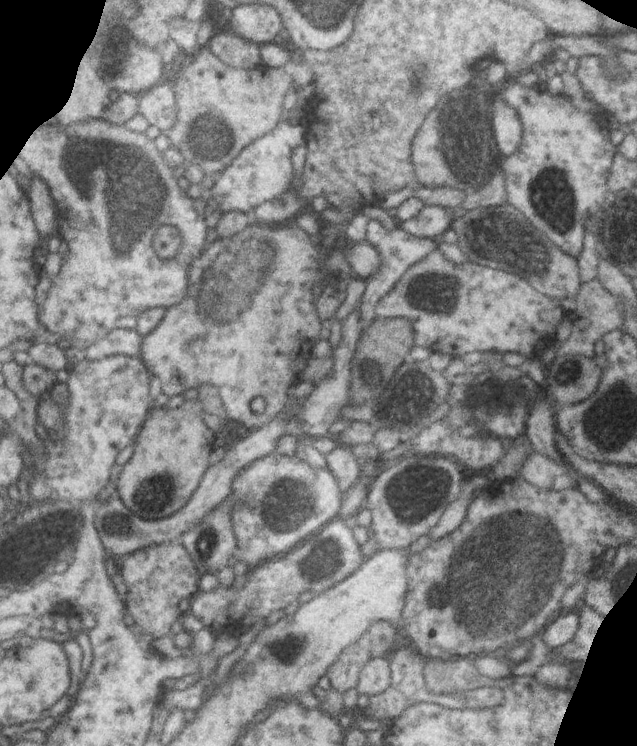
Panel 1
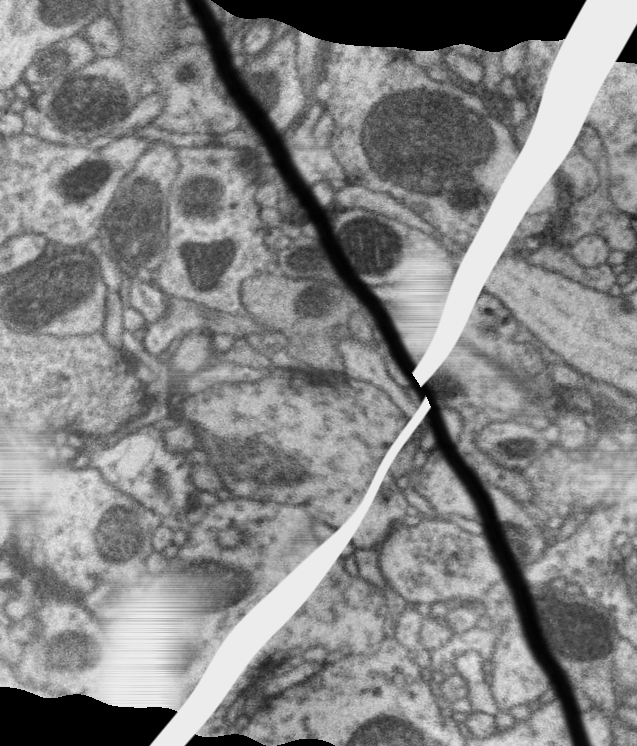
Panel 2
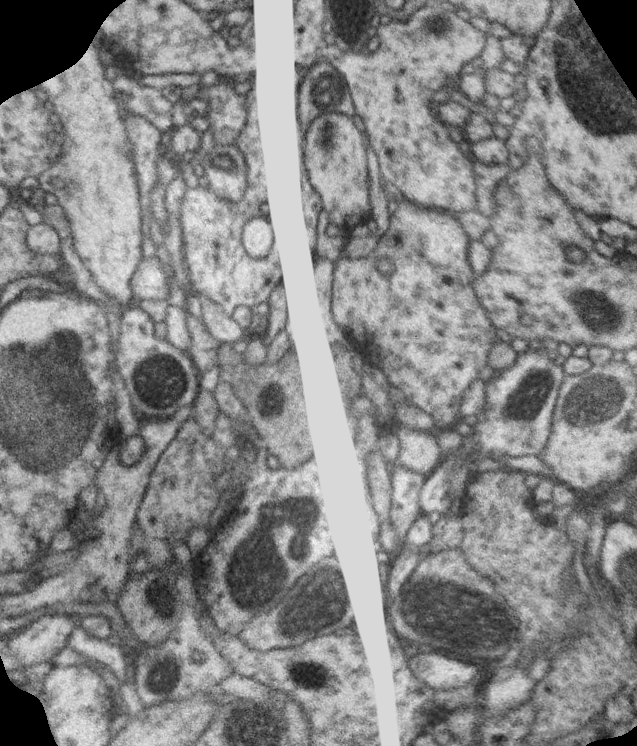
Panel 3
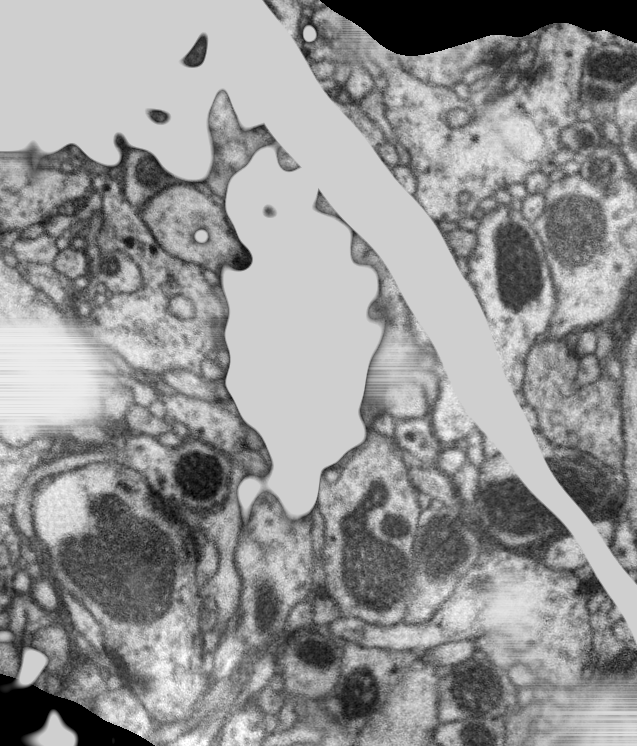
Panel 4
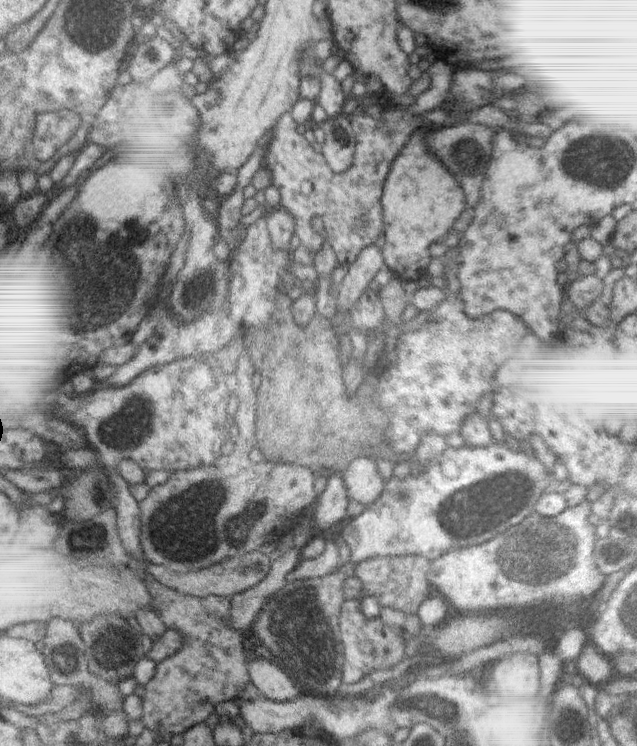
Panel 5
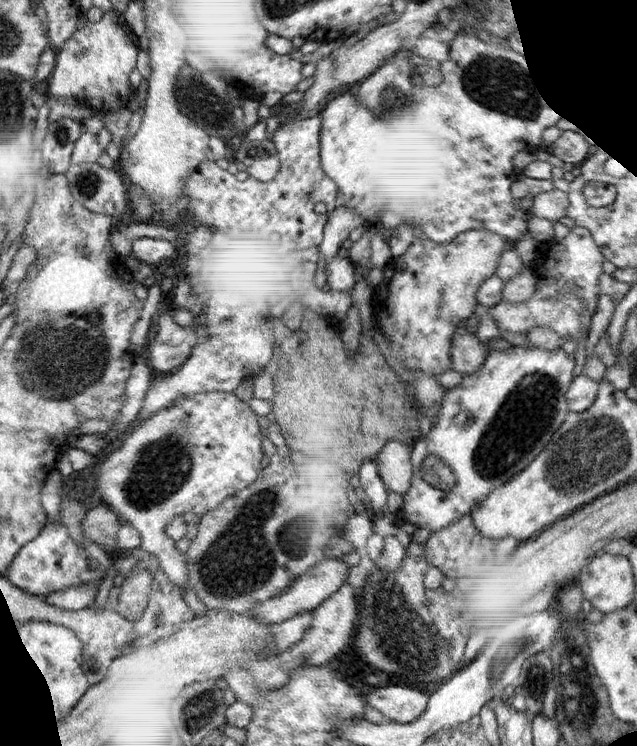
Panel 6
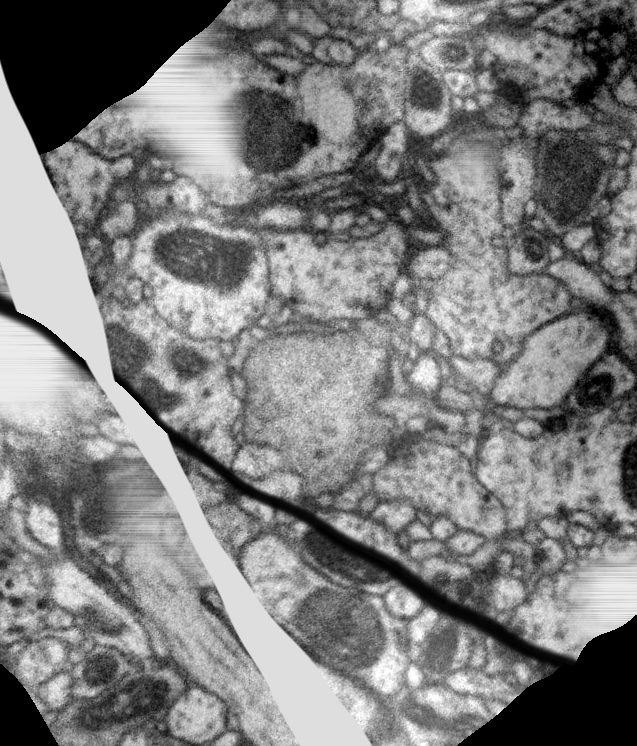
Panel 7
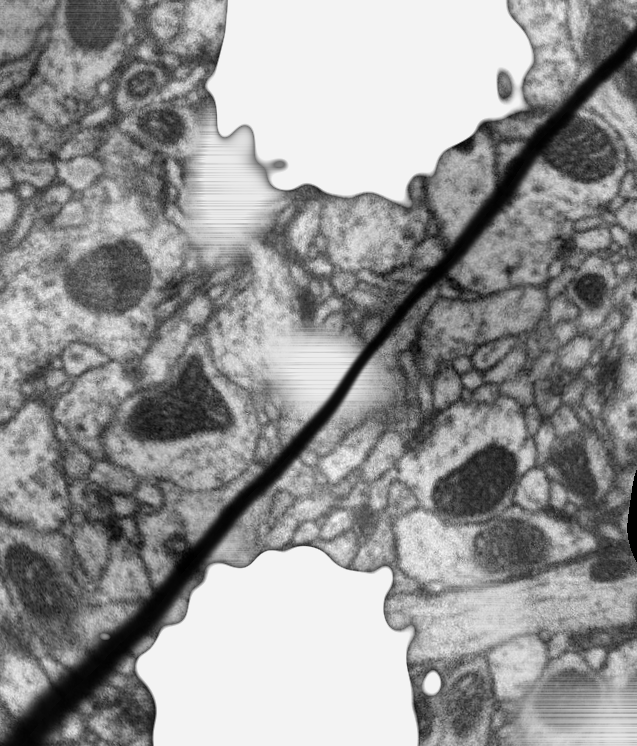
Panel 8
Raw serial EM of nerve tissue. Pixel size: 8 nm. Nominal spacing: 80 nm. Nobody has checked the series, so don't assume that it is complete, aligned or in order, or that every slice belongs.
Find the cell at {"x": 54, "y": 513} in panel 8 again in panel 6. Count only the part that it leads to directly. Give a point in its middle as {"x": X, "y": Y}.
{"x": 53, "y": 560}

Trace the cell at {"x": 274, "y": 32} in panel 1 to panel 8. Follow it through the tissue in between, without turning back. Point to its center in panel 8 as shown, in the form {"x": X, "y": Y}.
{"x": 517, "y": 664}

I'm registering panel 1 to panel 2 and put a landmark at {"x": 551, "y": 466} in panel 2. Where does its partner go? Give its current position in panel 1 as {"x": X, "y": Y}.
{"x": 178, "y": 577}

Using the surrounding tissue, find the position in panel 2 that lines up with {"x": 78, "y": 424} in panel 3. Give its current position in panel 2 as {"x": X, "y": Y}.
{"x": 385, "y": 162}

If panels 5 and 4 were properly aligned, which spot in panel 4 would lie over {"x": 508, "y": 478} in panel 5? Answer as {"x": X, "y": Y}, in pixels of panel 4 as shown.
{"x": 499, "y": 229}

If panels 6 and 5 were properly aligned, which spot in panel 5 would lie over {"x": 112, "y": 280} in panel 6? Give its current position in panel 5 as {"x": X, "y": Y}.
{"x": 166, "y": 201}

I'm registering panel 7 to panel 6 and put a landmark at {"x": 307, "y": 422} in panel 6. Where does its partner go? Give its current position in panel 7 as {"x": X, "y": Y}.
{"x": 273, "y": 374}

